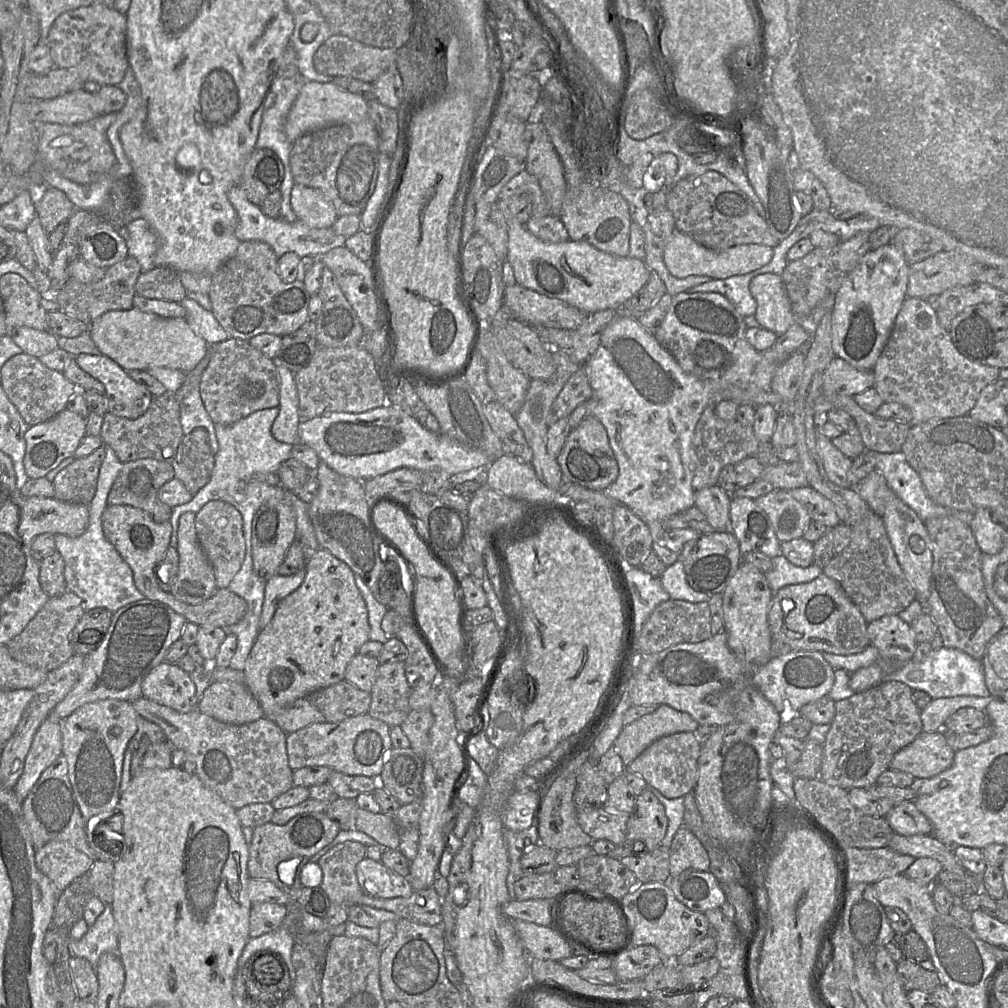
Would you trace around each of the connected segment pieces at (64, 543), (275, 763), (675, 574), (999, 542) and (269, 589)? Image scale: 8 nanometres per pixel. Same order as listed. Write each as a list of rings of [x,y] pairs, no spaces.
[[[105,445],[105,448],[106,456],[100,468],[96,493],[88,504],[89,524],[86,531],[79,537],[54,535],[54,539],[56,552],[62,556],[65,563],[64,577],[67,591],[81,599],[85,611],[105,608],[114,613],[145,597],[134,584],[131,568],[103,533],[102,514],[107,506],[107,497],[124,464],[110,446]]]
[[[144,696],[130,702],[140,716],[157,724],[162,729],[166,740],[173,749],[181,749],[193,757],[195,775],[205,787],[215,792],[234,809],[240,809],[253,803],[270,803],[293,787],[293,770],[289,767],[286,751],[287,734],[268,718],[263,717],[244,725],[229,725],[215,720],[199,710],[180,713]]]
[[[680,560],[668,566],[659,578],[670,599],[691,603],[709,601],[710,596],[708,594],[696,591],[688,584],[684,572],[684,564]]]
[[[979,508],[973,513],[970,524],[976,542],[984,554],[994,555],[1004,545],[1006,528],[997,523],[987,508]]]
[[[302,568],[293,575],[274,575],[266,581],[264,602],[259,621],[260,630],[270,623],[279,603],[301,585],[305,573],[305,568]]]

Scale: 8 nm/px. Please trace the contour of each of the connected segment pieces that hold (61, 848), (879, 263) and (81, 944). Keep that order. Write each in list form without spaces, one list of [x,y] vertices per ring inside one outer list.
[[[51,840],[36,849],[35,864],[58,892],[74,880],[88,874],[94,861],[68,842]]]
[[[892,243],[869,250],[836,293],[831,339],[836,357],[860,370],[873,370],[907,298],[909,263]]]
[[[104,904],[102,913],[82,938],[73,940],[67,935],[66,943],[70,956],[86,959],[94,969],[102,954],[118,953],[117,924],[111,904]]]

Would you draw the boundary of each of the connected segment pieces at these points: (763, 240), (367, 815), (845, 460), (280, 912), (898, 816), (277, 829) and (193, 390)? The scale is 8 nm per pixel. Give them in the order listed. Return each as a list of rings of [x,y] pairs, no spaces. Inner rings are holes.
[[[708,171],[680,180],[667,196],[667,207],[675,219],[675,227],[711,250],[721,251],[742,244],[776,247],[779,244],[769,231],[749,198],[722,174]]]
[[[358,807],[354,829],[365,833],[386,848],[398,849],[399,847],[400,829],[394,816],[381,812],[372,813]]]
[[[816,428],[815,432],[817,452],[822,460],[823,467],[829,480],[841,488],[850,488],[848,471],[852,465],[852,459],[840,452],[831,440]]]
[[[269,902],[252,904],[249,918],[249,936],[259,937],[279,928],[286,915],[285,905]]]
[[[913,801],[895,805],[885,818],[893,832],[903,836],[930,835],[933,832],[931,822]]]
[[[307,812],[293,817],[284,825],[268,822],[253,829],[252,841],[248,846],[248,874],[250,878],[268,880],[281,889],[282,880],[277,866],[288,859],[301,857],[302,864],[297,873],[301,873],[304,865],[310,863],[312,857],[323,847],[331,843],[339,833],[339,827],[323,812]]]
[[[207,353],[193,370],[186,373],[186,379],[179,388],[183,394],[186,394],[180,406],[180,421],[184,435],[191,433],[195,428],[204,428],[208,435],[211,452],[216,454],[219,445],[216,438],[215,423],[205,410],[200,396],[201,376],[208,363],[209,355]]]

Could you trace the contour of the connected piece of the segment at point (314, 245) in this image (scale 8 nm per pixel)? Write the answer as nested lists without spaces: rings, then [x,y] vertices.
[[[234,186],[227,193],[228,200],[238,215],[238,224],[235,230],[236,237],[242,241],[260,241],[268,244],[278,257],[287,252],[294,252],[299,257],[323,256],[337,247],[344,247],[346,237],[336,234],[331,227],[314,228],[302,221],[287,223],[279,219],[273,219],[264,214],[259,205],[248,201],[240,187]]]

